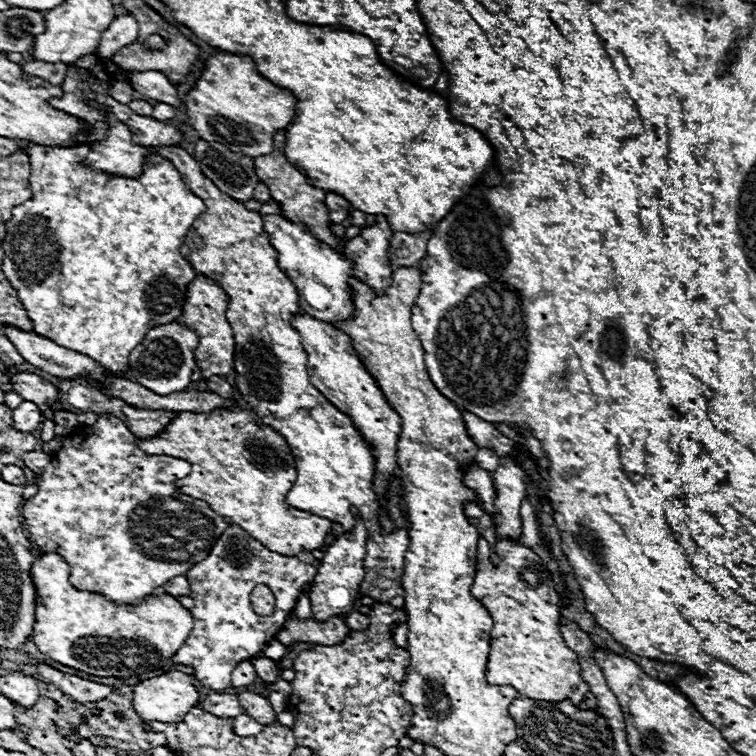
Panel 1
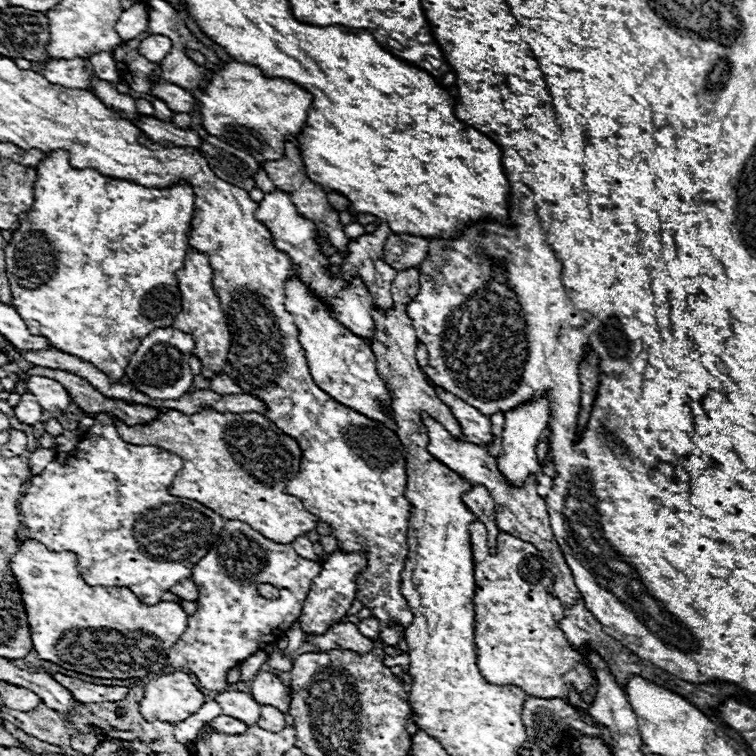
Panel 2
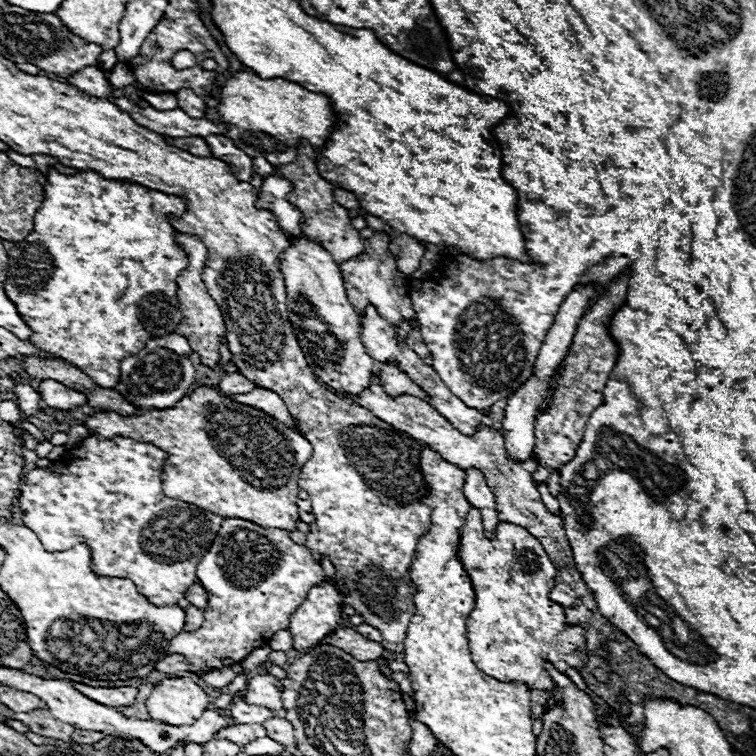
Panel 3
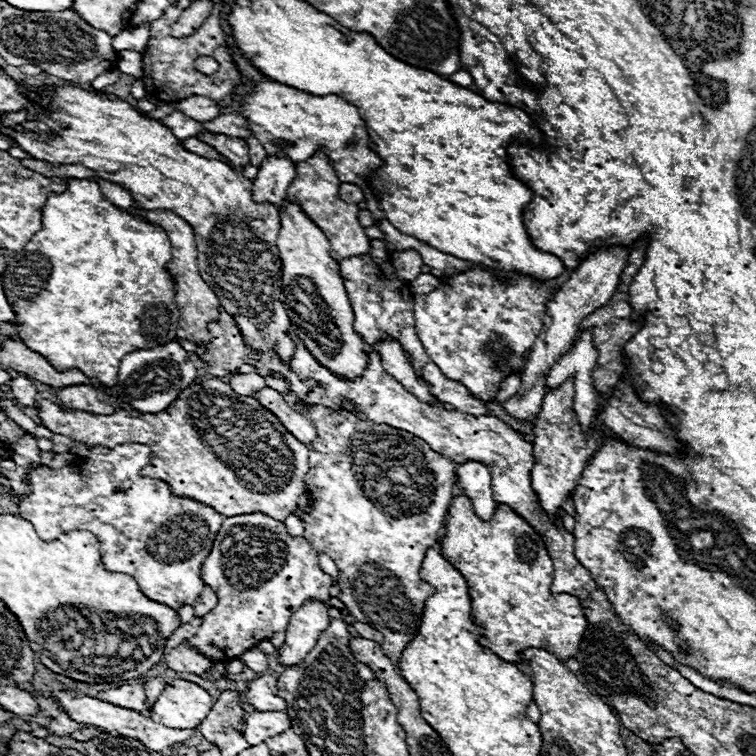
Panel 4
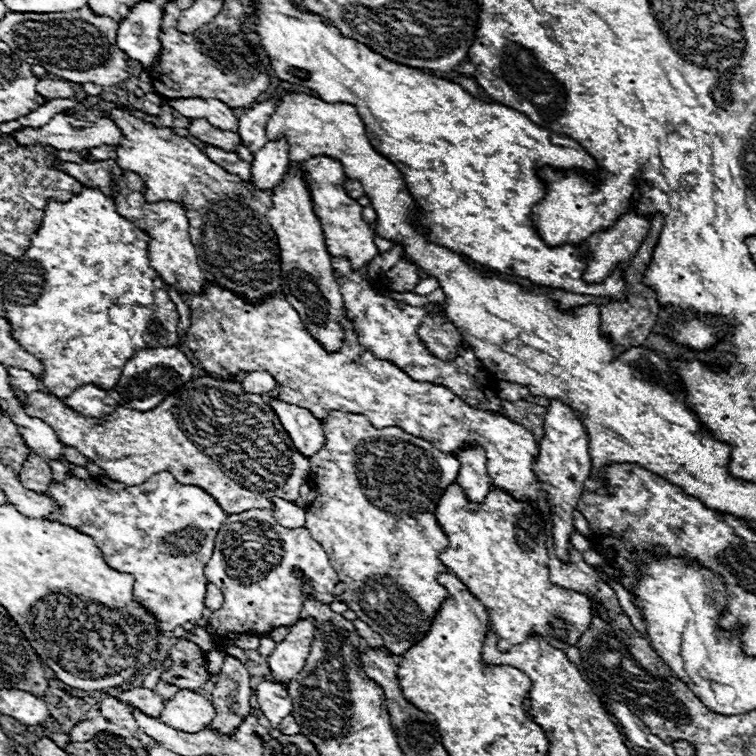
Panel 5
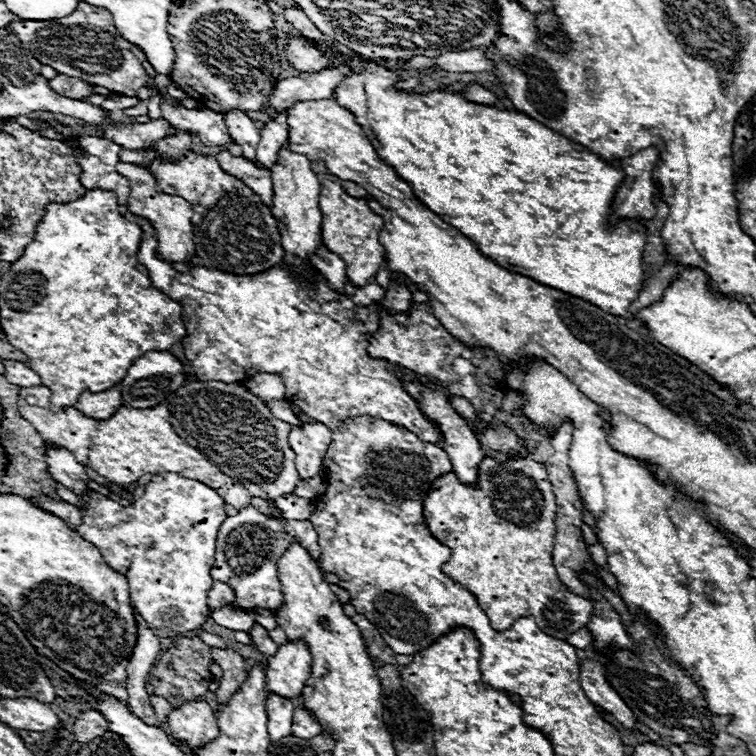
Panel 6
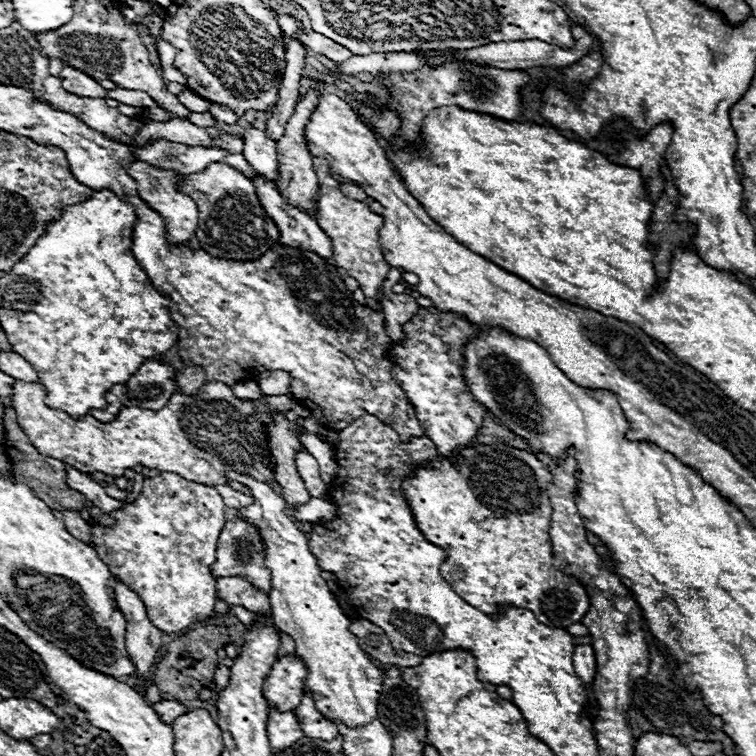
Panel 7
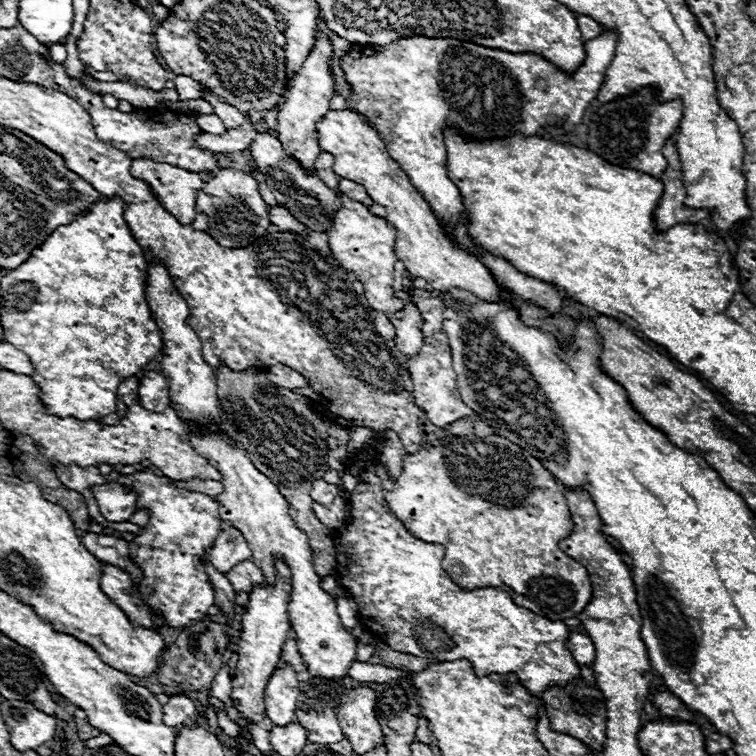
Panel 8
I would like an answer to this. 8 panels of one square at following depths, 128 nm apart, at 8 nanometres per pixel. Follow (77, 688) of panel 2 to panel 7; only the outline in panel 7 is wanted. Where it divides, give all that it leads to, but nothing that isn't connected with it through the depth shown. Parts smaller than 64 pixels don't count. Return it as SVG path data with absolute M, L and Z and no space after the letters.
M160 700L160 702L156 702L152 708L154 708L154 712L160 716L160 720L162 720L162 722L168 722L168 724L172 724L182 712L188 712L188 708L186 708L184 704L174 702L174 700Z

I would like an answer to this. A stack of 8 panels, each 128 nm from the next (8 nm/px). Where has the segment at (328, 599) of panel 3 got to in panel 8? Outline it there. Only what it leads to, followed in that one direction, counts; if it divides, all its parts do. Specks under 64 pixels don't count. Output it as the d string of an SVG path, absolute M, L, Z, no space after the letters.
M284 664L276 668L272 678L266 684L264 694L264 708L266 716L276 726L286 726L296 720L296 700L300 694L300 682L296 678L296 672L290 664Z

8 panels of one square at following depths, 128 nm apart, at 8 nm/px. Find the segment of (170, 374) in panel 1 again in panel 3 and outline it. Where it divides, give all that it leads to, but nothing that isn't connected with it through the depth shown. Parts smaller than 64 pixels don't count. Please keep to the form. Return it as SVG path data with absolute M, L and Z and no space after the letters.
M172 332L168 336L158 336L156 340L150 340L136 356L128 356L120 364L120 384L114 390L120 392L130 404L146 410L172 408L180 398L186 396L190 386L194 384L196 370L188 358L190 354L192 348L180 334Z

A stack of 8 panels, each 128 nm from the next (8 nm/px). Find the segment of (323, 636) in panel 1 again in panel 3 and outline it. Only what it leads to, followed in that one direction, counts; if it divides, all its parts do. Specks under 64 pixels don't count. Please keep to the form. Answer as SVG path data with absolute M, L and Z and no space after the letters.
M338 626L332 634L328 634L324 638L324 642L348 652L350 656L354 656L356 660L362 660L362 662L384 656L384 648L378 642L368 640L362 634L358 634L356 630L346 628L346 626Z

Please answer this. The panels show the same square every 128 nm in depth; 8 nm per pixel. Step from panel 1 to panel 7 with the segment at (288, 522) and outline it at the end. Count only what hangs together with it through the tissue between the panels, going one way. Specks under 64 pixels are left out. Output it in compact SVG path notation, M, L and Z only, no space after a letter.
M14 382L12 408L16 410L18 424L40 454L74 464L80 472L104 472L120 478L128 468L142 464L150 470L180 474L198 484L226 484L238 492L248 492L248 488L240 486L240 482L230 482L226 472L236 470L268 484L276 482L264 436L264 426L270 426L272 418L256 412L252 402L236 398L232 388L222 382L208 382L192 396L176 392L160 410L124 406L112 424L104 424L92 416L72 420L66 412L48 408L44 398L46 388L42 384Z

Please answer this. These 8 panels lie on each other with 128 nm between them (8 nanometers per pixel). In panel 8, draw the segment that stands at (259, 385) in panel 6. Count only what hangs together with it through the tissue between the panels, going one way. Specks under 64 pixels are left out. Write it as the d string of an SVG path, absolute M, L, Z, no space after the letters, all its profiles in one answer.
M276 364L276 366L270 366L266 370L266 376L272 384L280 386L280 388L288 388L288 390L294 390L294 388L300 388L300 386L306 386L308 382L304 380L302 374L298 374L296 370L284 366L284 364Z

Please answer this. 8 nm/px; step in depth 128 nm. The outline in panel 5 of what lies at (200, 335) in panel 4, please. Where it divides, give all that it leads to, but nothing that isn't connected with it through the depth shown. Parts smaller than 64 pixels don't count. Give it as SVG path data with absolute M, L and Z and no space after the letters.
M58 160L56 168L60 168L62 172L68 172L72 178L80 180L80 184L100 188L104 194L108 194L114 200L116 212L120 216L126 216L130 222L134 222L136 226L140 226L144 232L148 232L152 236L148 256L150 256L152 268L160 274L160 278L166 284L174 286L180 294L188 292L188 294L200 296L206 280L204 280L202 270L198 266L194 244L190 242L186 210L180 204L176 204L176 202L156 202L156 204L144 202L144 198L142 198L144 188L142 188L140 176L134 172L120 170L114 160L100 160L100 162L92 162L92 164L74 164L74 162L60 162Z

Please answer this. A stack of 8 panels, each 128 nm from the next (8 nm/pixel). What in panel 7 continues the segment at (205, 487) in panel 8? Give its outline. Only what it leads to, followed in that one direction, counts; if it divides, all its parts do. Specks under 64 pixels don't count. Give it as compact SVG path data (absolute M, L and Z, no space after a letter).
M216 486L216 488L218 488L218 492L220 492L220 496L224 498L226 508L236 510L236 508L248 508L248 504L254 504L254 498L252 498L250 494L236 492L236 490L228 488L228 486Z

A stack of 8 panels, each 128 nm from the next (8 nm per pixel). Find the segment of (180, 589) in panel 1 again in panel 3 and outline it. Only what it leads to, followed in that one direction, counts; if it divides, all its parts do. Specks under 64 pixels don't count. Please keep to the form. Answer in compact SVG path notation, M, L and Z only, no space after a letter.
M196 582L196 584L192 584L192 588L188 588L186 600L188 600L192 606L204 610L204 608L206 608L206 590Z

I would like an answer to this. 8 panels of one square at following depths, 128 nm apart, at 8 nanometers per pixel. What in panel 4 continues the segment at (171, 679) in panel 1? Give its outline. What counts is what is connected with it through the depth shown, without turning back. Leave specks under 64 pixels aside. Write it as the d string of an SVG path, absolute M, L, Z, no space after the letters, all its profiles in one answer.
M174 680L152 706L150 718L168 728L198 728L212 708L212 696L194 682Z

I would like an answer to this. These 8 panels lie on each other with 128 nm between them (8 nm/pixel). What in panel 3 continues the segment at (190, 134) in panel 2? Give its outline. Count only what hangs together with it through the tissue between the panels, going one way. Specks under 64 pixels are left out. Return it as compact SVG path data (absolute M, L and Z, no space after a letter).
M164 136L164 138L168 140L168 144L176 144L176 147L192 152L196 156L212 156L206 140L200 136L188 136L188 138L179 138L179 140L172 140L170 136Z

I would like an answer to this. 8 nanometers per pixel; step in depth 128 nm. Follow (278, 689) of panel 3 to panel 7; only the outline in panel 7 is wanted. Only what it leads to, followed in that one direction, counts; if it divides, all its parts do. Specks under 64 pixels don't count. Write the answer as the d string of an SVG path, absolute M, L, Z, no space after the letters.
M270 708L268 714L268 740L270 746L282 750L294 744L298 738L302 738L300 724L294 716L294 712L280 712L278 708Z

